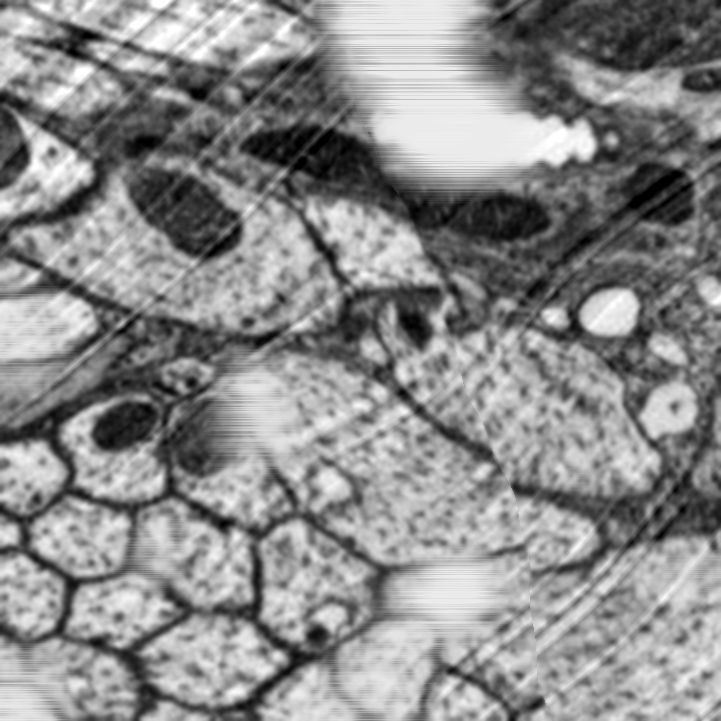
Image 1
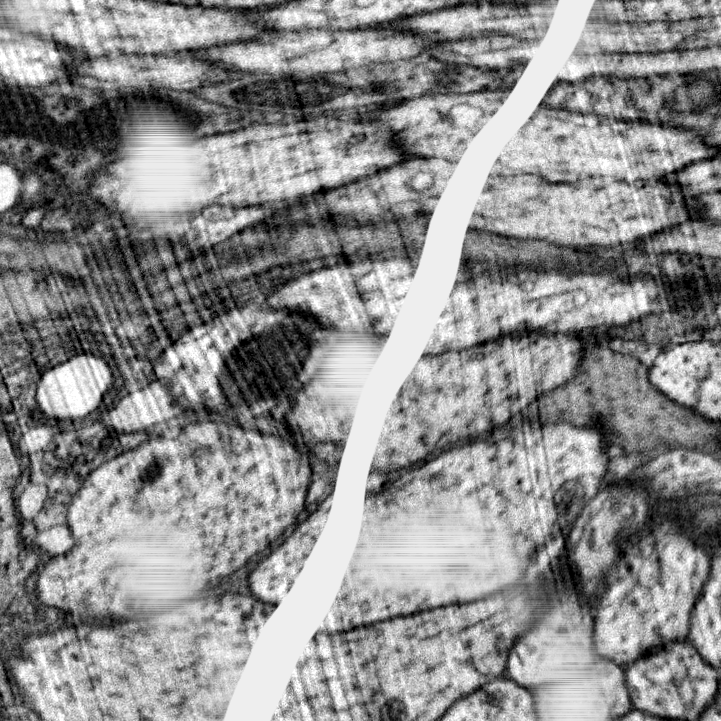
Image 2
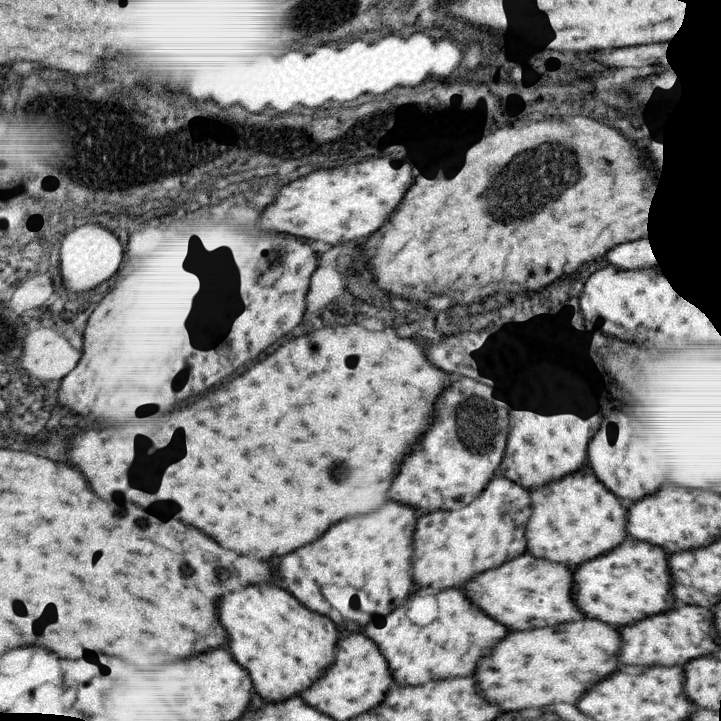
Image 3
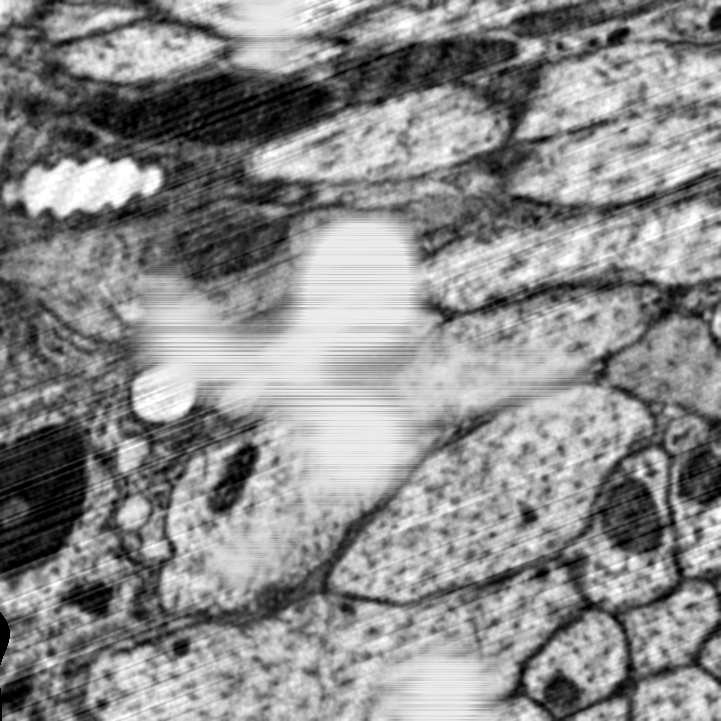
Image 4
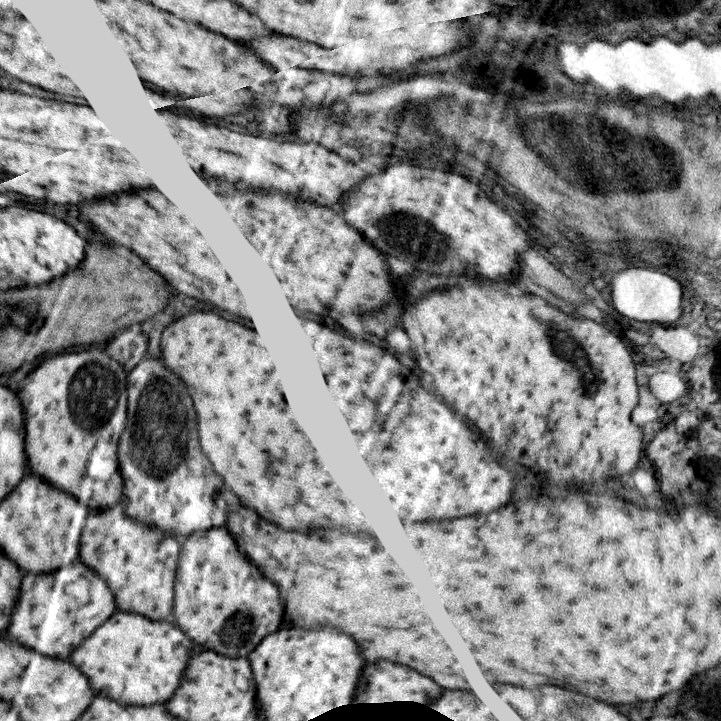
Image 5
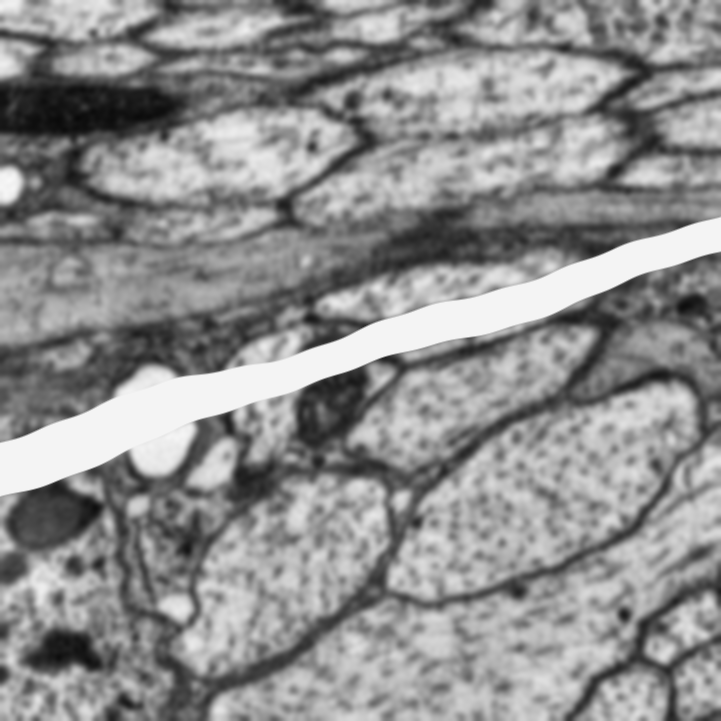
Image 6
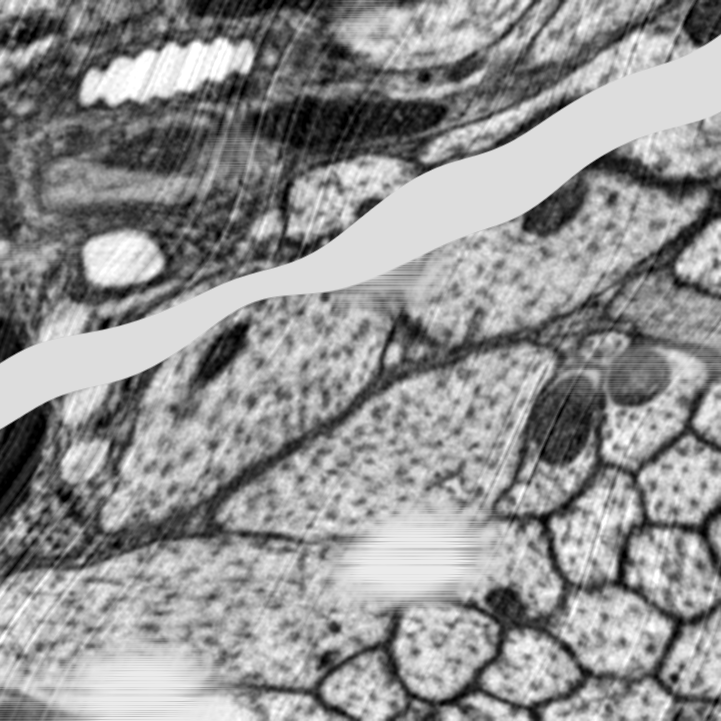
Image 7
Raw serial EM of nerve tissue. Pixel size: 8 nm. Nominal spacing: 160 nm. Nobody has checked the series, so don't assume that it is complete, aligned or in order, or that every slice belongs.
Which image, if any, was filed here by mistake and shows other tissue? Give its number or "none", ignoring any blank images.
none

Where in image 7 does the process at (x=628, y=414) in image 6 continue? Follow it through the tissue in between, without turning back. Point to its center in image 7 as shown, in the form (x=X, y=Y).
(x=357, y=486)

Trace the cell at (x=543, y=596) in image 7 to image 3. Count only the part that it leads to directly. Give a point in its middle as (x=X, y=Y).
(x=374, y=553)

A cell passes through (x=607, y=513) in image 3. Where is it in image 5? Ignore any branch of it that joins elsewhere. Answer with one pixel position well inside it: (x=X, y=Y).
(x=36, y=528)

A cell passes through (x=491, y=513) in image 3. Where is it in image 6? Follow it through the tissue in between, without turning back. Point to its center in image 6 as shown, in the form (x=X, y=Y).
(x=704, y=685)

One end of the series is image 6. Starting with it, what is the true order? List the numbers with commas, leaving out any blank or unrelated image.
6, 2, 4, 5, 7, 1, 3

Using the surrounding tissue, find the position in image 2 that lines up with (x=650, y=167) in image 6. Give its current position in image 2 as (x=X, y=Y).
(x=628, y=237)

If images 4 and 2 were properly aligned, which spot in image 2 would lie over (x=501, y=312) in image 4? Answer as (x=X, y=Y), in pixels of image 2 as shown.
(x=467, y=344)

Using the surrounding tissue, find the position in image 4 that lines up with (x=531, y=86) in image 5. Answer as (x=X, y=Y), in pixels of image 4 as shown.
(x=271, y=200)

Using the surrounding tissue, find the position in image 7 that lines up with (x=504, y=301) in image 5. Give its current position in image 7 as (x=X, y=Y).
(x=287, y=316)

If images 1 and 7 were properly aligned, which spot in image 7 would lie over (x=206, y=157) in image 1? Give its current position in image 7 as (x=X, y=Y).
(x=525, y=98)

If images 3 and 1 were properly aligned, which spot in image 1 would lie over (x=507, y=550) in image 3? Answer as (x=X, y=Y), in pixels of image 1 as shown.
(x=167, y=559)

